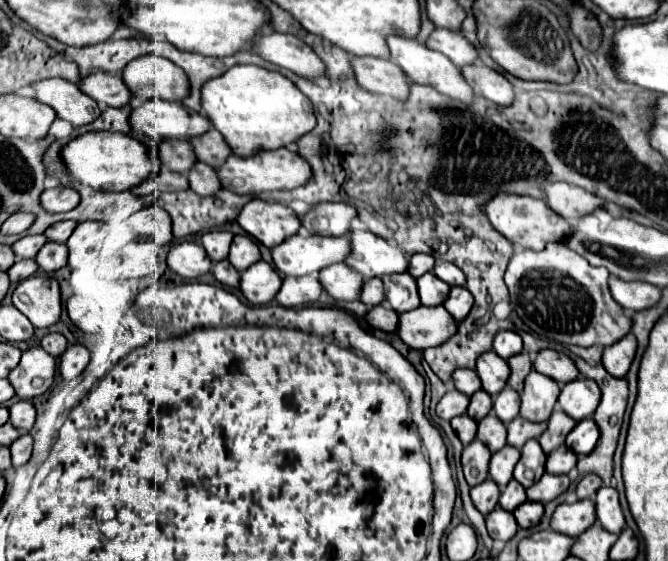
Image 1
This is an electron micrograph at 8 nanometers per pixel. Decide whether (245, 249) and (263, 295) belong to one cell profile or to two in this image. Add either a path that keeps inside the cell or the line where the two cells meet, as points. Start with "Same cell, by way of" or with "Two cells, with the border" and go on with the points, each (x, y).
Two cells, with the border (241, 273), (244, 272), (244, 270), (247, 270), (250, 266), (256, 264), (256, 262), (260, 262), (261, 259)

